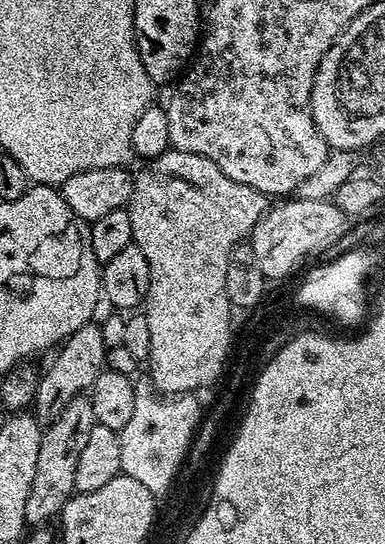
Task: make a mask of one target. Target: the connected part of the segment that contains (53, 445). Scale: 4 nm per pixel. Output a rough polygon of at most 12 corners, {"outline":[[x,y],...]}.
{"outline":[[91,396],[70,399],[38,447],[26,522],[44,527],[76,493],[96,426]]}

